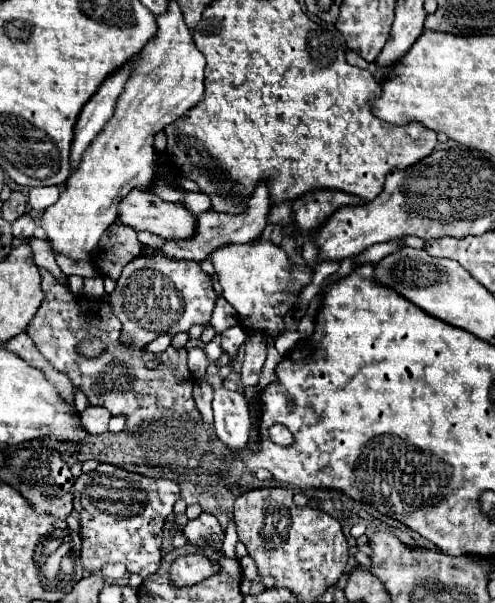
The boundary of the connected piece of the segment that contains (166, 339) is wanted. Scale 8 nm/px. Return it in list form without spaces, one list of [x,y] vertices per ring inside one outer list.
[[[163,333],[163,335],[159,335],[153,343],[149,343],[147,345],[147,351],[151,351],[151,353],[163,353],[169,345],[171,345],[171,335],[167,335],[167,333]]]

